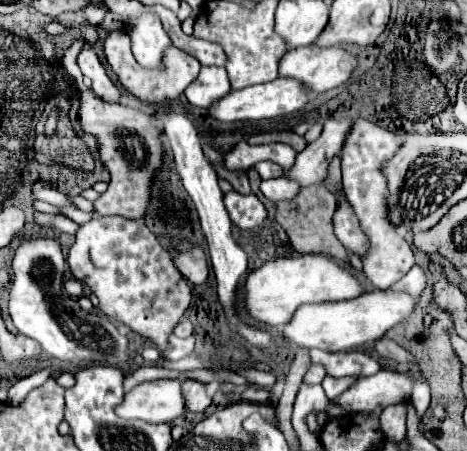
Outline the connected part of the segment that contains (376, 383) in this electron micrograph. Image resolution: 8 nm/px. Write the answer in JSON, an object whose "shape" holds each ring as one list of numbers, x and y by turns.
{"shape":[[381,369,371,377,361,377,357,379,355,385,351,385,345,393,337,397,337,405,341,405,347,413,353,411,373,411,373,407,389,407,397,403,407,403,413,391,413,385,421,381,421,373,401,373,401,371,391,371,391,369]]}

